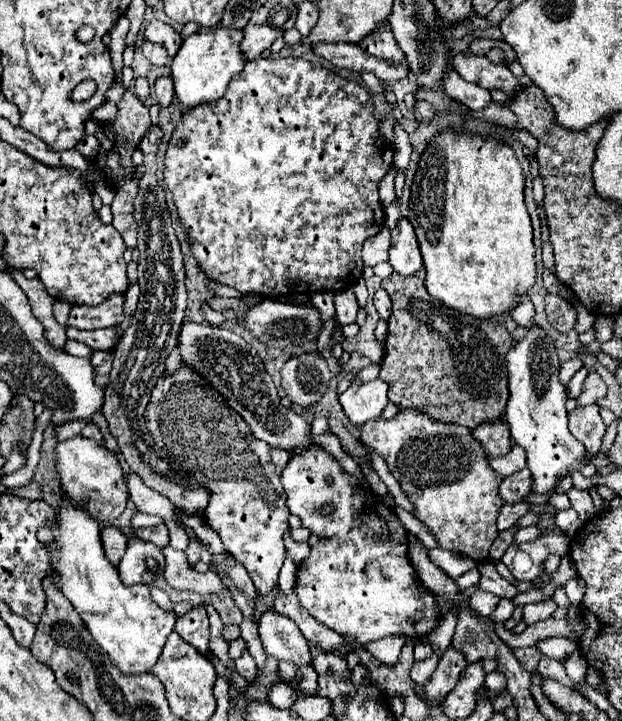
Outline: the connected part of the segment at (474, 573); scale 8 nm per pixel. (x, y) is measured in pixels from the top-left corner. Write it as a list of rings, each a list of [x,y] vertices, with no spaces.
[[[473,568],[473,570],[465,572],[465,574],[461,574],[461,576],[455,580],[455,584],[457,584],[461,590],[465,590],[465,588],[477,584],[477,582],[479,582],[479,570],[477,570],[477,568]]]

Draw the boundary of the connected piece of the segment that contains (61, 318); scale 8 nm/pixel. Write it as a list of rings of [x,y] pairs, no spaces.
[[[55,300],[53,302],[54,316],[58,316],[58,322],[64,327],[67,327],[67,320],[71,311],[71,304],[67,302],[61,302],[61,300]]]

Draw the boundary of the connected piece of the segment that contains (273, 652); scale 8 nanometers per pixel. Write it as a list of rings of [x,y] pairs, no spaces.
[[[269,608],[259,622],[259,636],[265,652],[275,660],[287,660],[297,666],[311,664],[311,650],[297,624]]]

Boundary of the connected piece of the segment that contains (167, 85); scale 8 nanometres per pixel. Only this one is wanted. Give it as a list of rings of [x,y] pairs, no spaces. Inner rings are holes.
[[[159,76],[155,80],[153,88],[155,88],[155,96],[157,96],[161,106],[167,106],[173,102],[173,82],[169,76]]]

